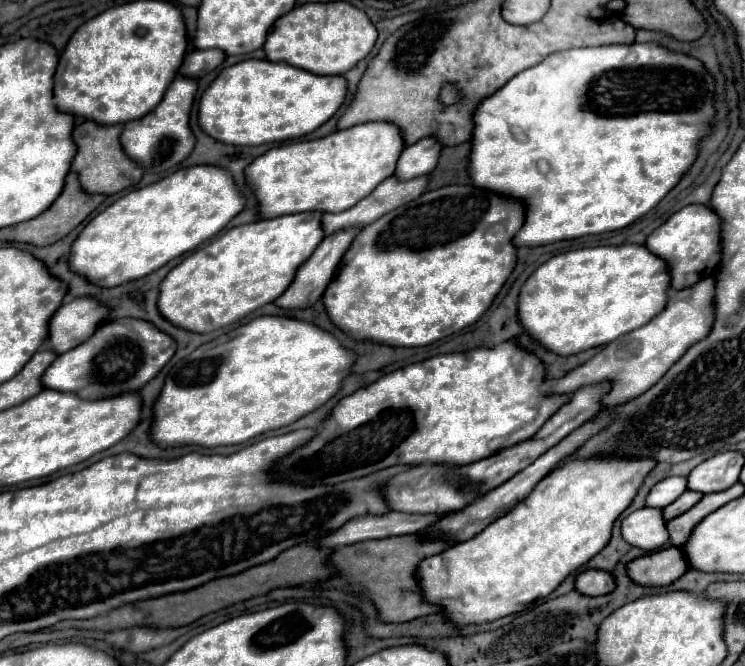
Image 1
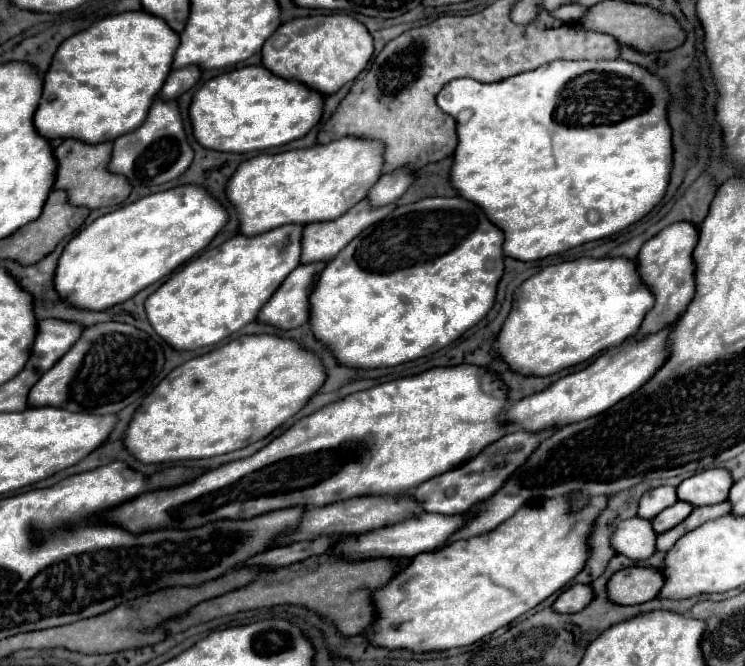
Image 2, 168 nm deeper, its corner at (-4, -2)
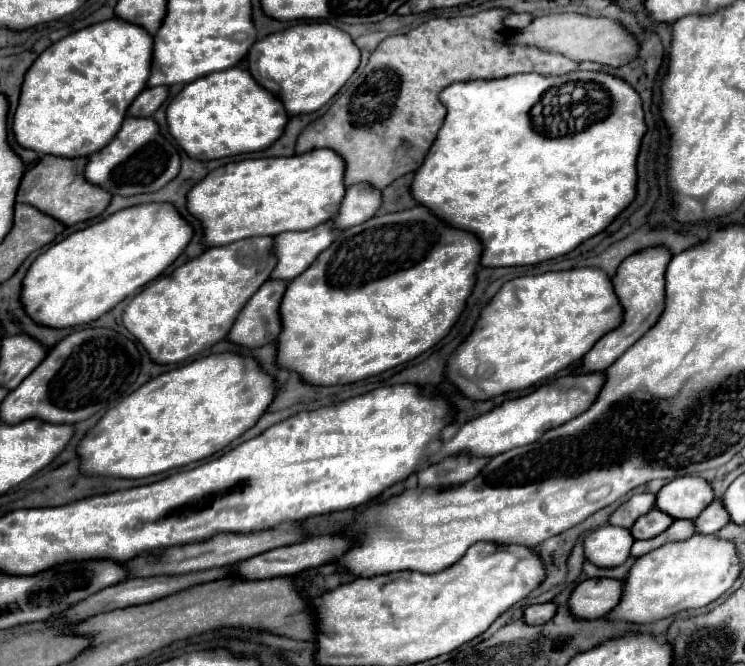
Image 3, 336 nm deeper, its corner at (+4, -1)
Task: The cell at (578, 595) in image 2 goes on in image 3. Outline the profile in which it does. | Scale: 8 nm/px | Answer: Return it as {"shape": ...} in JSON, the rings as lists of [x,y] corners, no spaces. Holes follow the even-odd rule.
{"shape":[[[546,602],[546,604],[534,604],[534,606],[528,606],[524,610],[524,620],[528,624],[544,624],[548,622],[552,616],[556,614],[556,604],[554,602]]]}

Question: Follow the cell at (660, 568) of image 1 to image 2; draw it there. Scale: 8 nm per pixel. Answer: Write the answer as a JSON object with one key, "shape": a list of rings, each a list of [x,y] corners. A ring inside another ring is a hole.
{"shape":[[[628,567],[614,573],[606,585],[608,599],[618,605],[638,605],[650,601],[662,589],[662,575],[656,569]]]}

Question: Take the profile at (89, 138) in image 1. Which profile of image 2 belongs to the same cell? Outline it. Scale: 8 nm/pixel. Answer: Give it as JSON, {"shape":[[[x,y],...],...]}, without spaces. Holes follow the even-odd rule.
{"shape":[[[66,139],[54,149],[56,159],[56,179],[52,189],[62,189],[68,193],[68,203],[76,207],[100,209],[120,205],[132,191],[132,185],[120,175],[112,175],[108,171],[108,159],[112,155],[112,143],[86,145],[82,141]]]}

